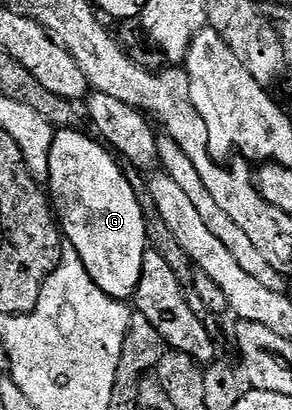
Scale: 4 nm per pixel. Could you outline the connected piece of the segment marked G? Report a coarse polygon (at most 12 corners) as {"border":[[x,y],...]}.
{"border":[[76,127],[46,189],[67,244],[115,301],[135,298],[148,221],[121,162]]}

